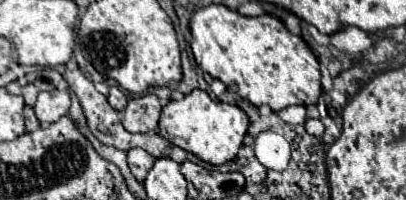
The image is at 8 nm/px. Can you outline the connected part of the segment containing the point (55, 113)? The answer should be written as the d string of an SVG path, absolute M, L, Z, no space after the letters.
M43 91L33 105L33 111L41 123L55 123L69 111L69 93L67 91Z

